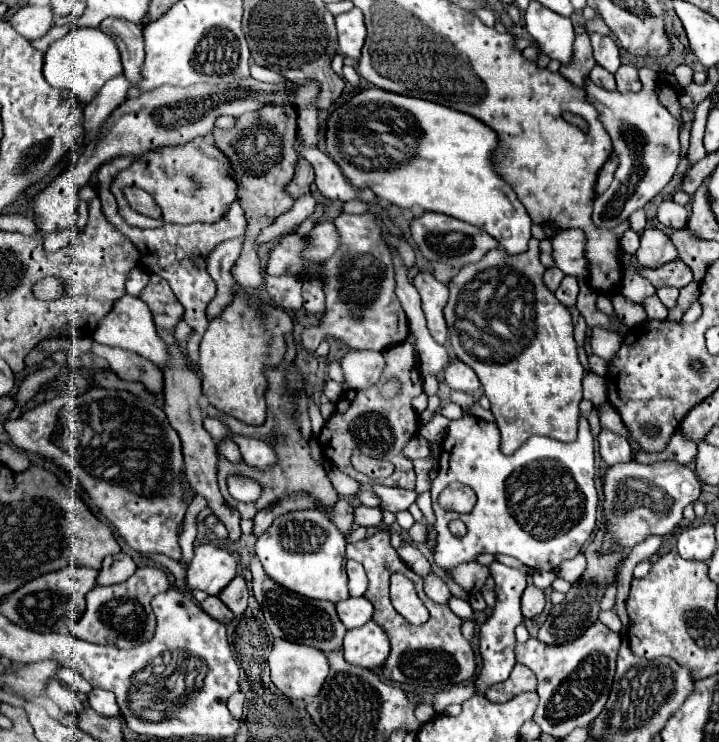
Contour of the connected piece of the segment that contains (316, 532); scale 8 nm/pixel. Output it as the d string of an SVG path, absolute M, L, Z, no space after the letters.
M298 510L278 516L278 520L274 520L262 536L258 536L254 548L266 574L274 582L280 582L284 588L302 596L330 600L336 604L348 598L344 546L344 534L328 520L328 516L318 510Z

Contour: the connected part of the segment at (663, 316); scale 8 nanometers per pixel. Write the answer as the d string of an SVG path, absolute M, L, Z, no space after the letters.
M652 294L652 296L648 296L644 302L642 302L642 306L644 306L644 310L646 310L646 314L648 314L648 318L652 318L652 320L660 320L664 321L667 319L668 310L660 301L660 298L656 296L656 294Z

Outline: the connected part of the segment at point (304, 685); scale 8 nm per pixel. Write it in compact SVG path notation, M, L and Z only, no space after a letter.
M288 640L274 642L268 662L270 662L270 672L272 672L272 682L288 698L316 696L320 692L328 672L330 672L328 658L324 656L322 650L312 648L312 646L304 646L304 644L296 644L296 642L288 642Z

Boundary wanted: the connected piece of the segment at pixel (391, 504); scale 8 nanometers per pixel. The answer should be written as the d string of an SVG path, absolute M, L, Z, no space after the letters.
M362 485L367 490L374 490L380 496L380 508L396 513L407 510L410 505L416 502L418 492L416 490L402 490L402 488L388 488L388 486Z

